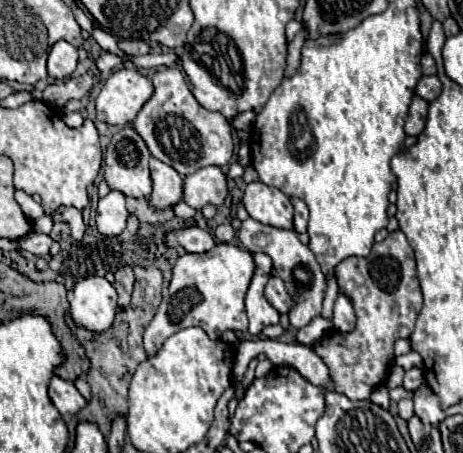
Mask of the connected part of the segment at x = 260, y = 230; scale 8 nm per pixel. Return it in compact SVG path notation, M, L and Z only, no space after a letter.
M246 218L242 222L242 228L238 230L238 238L246 250L266 252L274 260L274 274L284 280L286 290L294 302L288 312L290 324L294 328L306 326L312 318L320 314L324 292L326 292L326 276L322 274L312 250L298 240L298 234L294 230L278 230L272 226L264 226L252 218Z

